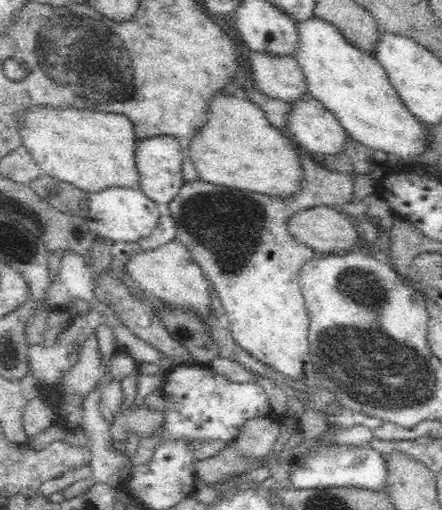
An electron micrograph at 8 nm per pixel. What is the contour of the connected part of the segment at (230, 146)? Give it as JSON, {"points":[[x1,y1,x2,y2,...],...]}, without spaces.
{"points":[[216,96,204,128,196,132,188,154,196,166,198,180,224,188,260,192,274,198,292,198,304,182,300,146,288,132,272,126,262,108,250,100]]}

